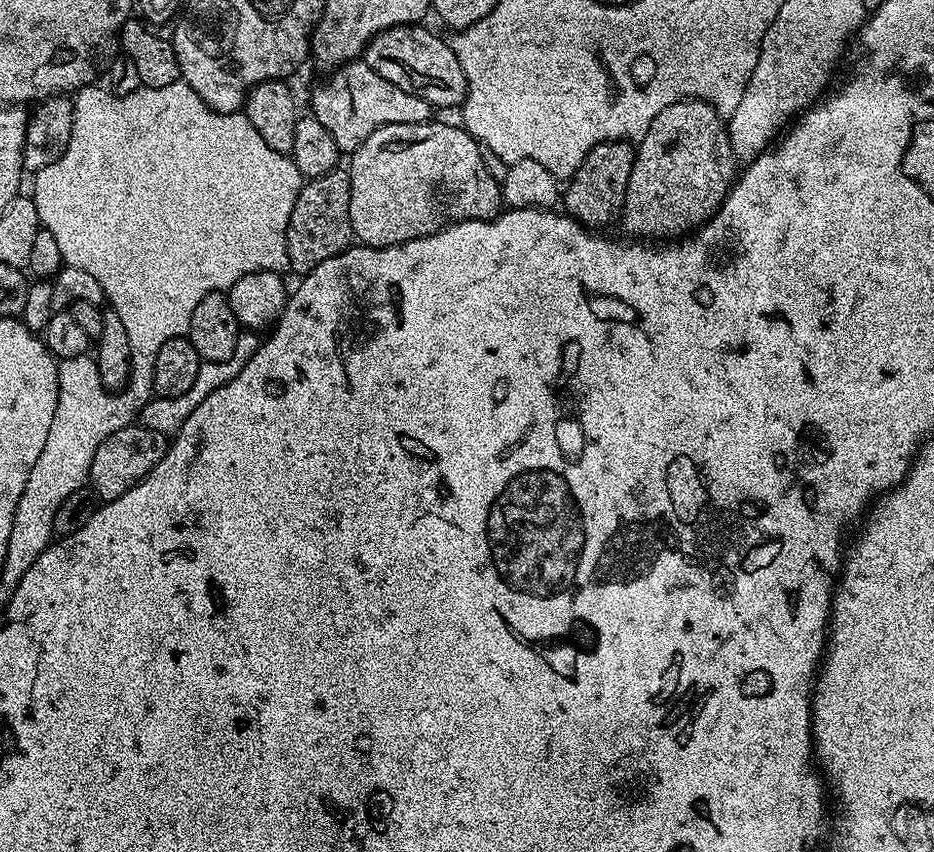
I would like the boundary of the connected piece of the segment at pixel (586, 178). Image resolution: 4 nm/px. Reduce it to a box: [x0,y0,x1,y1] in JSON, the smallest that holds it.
[563,140,636,230]

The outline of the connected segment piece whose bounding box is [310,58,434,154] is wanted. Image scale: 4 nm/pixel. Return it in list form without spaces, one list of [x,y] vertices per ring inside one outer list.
[[[357,58],[339,68],[329,71],[328,77],[312,92],[312,108],[310,115],[326,130],[330,130],[330,138],[334,138],[336,147],[341,153],[351,154],[356,151],[374,130],[391,124],[421,124],[432,120],[434,109],[418,94],[406,94],[406,90],[398,90],[391,82],[386,82],[382,74],[370,70],[363,59]]]

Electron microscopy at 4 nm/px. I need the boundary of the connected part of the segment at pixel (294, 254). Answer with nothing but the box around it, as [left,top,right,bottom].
[286,166,353,274]

